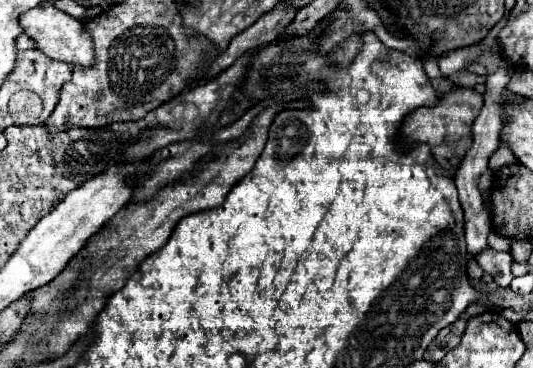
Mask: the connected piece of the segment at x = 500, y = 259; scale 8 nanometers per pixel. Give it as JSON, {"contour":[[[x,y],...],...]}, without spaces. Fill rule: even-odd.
{"contour":[[[485,248],[481,254],[475,254],[475,260],[485,272],[493,276],[497,286],[505,288],[511,284],[513,274],[511,274],[511,254],[509,252],[497,252],[493,248]]]}

